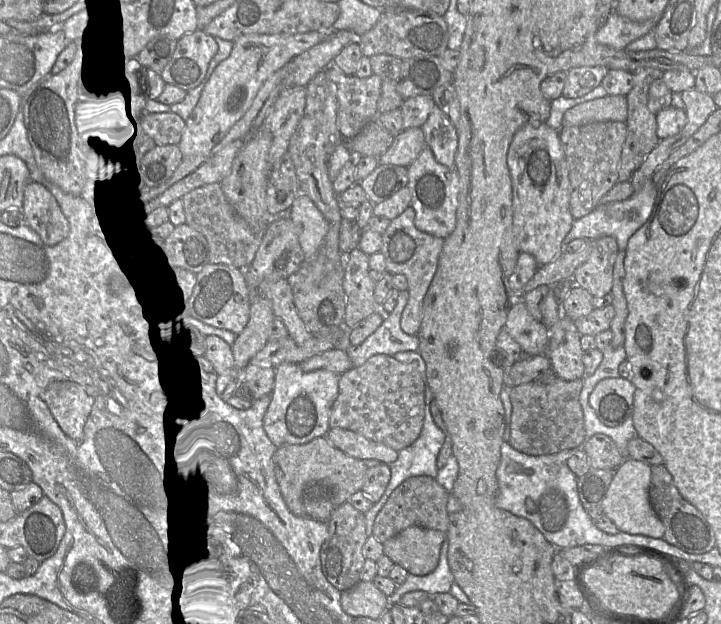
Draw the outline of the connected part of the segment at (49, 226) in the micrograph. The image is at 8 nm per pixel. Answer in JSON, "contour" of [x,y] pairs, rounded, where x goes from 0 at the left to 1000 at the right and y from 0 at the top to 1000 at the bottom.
{"contour":[[[43,290],[37,295],[31,338],[35,357],[68,393],[86,388],[97,373],[94,351],[60,293]]]}

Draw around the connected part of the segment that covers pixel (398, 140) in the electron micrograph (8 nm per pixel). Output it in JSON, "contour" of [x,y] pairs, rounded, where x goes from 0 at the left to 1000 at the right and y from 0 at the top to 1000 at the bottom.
{"contour":[[[585,205],[559,207],[546,220],[537,244],[524,255],[524,263],[566,269],[577,258],[589,232]]]}

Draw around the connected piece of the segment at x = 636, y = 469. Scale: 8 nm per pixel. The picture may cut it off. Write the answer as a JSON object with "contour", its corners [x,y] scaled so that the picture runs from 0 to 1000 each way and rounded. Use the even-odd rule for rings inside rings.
{"contour":[[[867,736],[853,753],[852,766],[836,803],[836,821],[861,851],[904,862],[920,862],[922,845],[900,801],[903,747],[895,740]]]}

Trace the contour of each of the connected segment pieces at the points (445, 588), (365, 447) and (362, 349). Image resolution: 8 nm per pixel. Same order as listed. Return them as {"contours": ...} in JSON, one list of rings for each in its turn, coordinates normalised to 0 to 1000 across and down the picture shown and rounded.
{"contours":[[[[621,870],[613,873],[606,910],[596,920],[580,923],[566,920],[562,933],[551,939],[538,957],[540,971],[555,965],[556,957],[571,947],[588,947],[601,957],[607,950],[621,950],[630,934],[630,923],[621,905]]],[[[458,686],[451,700],[463,716],[494,736],[542,744],[552,732],[552,724],[546,720],[485,689]]],[[[564,466],[553,468],[548,495],[533,508],[530,521],[501,553],[485,556],[480,567],[488,580],[488,588],[503,585],[519,569],[546,571],[552,564],[580,563],[578,538],[563,535],[555,521],[566,478]]]]}

